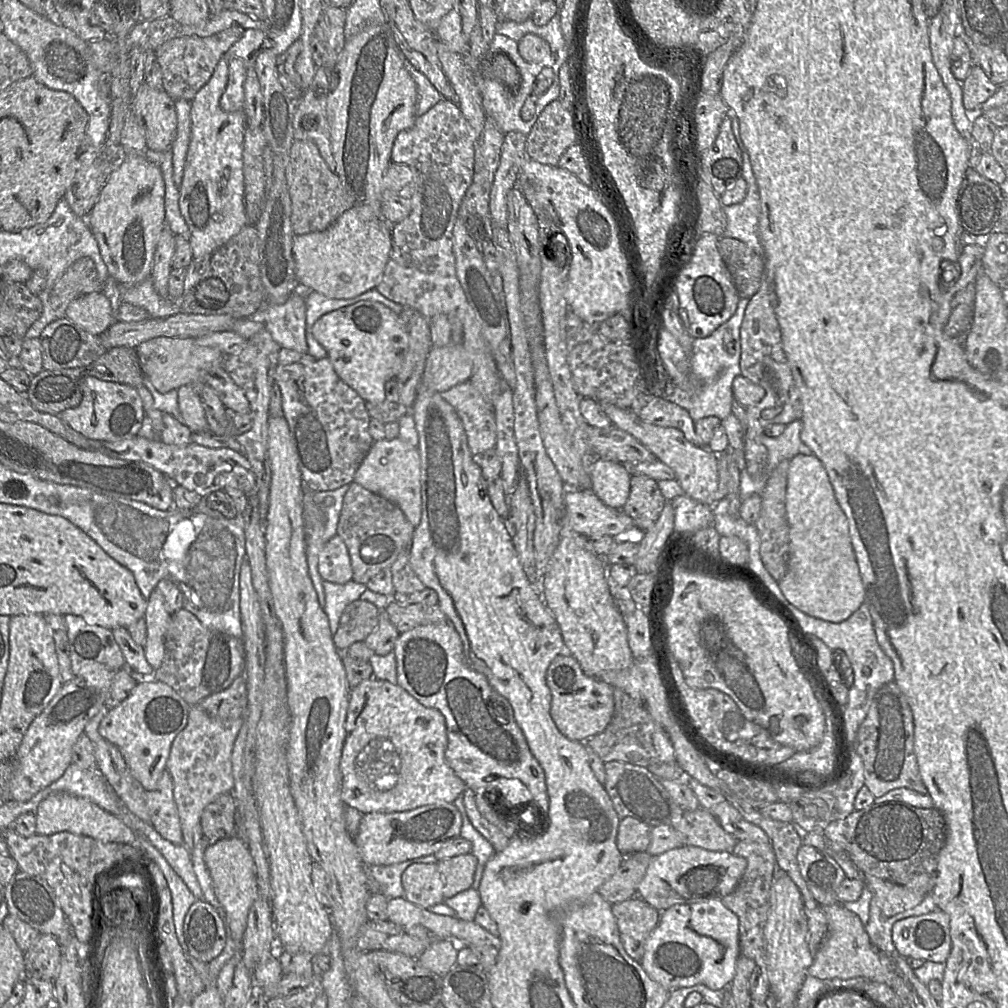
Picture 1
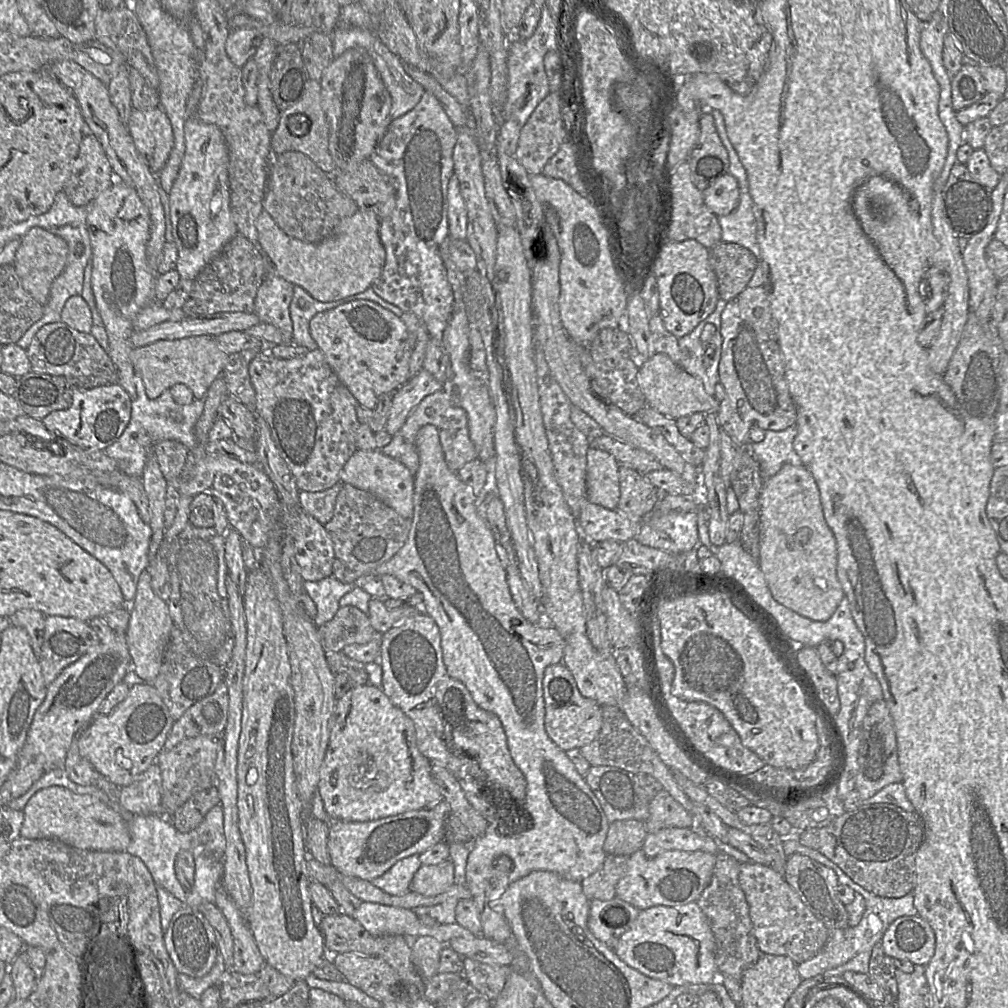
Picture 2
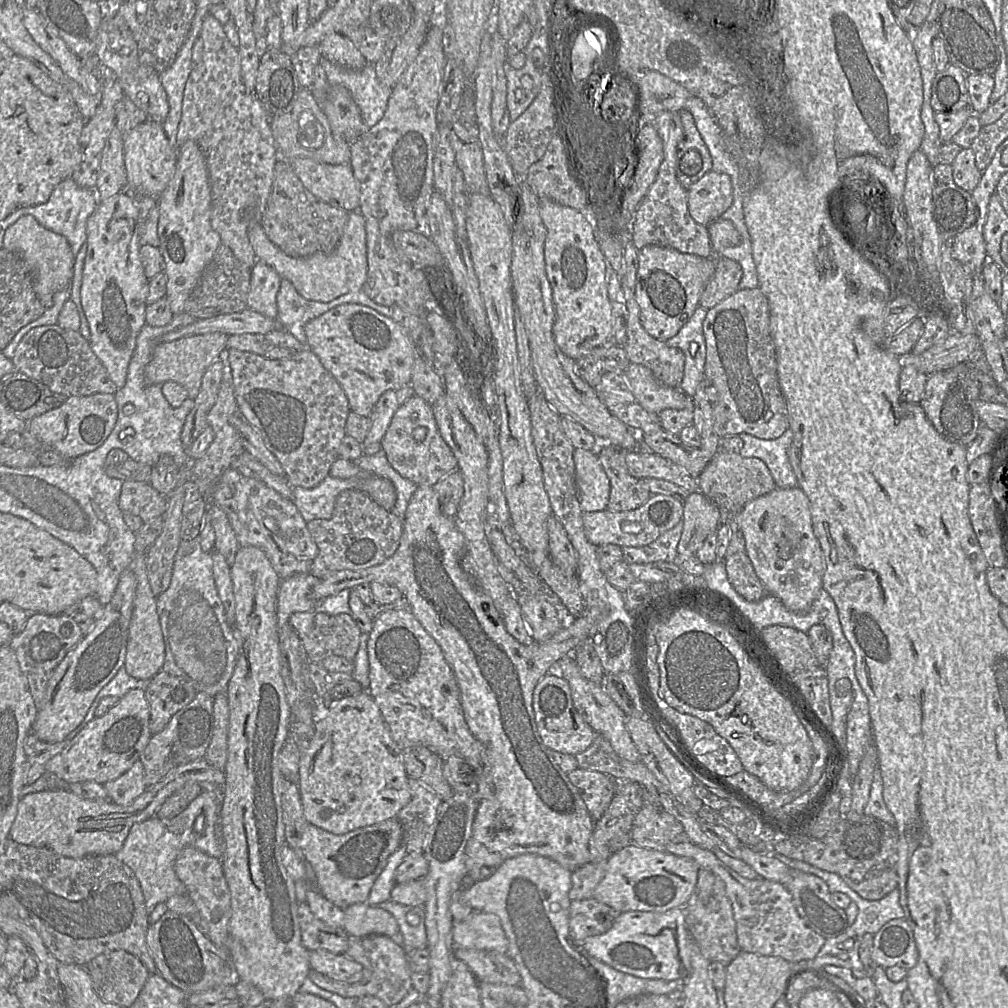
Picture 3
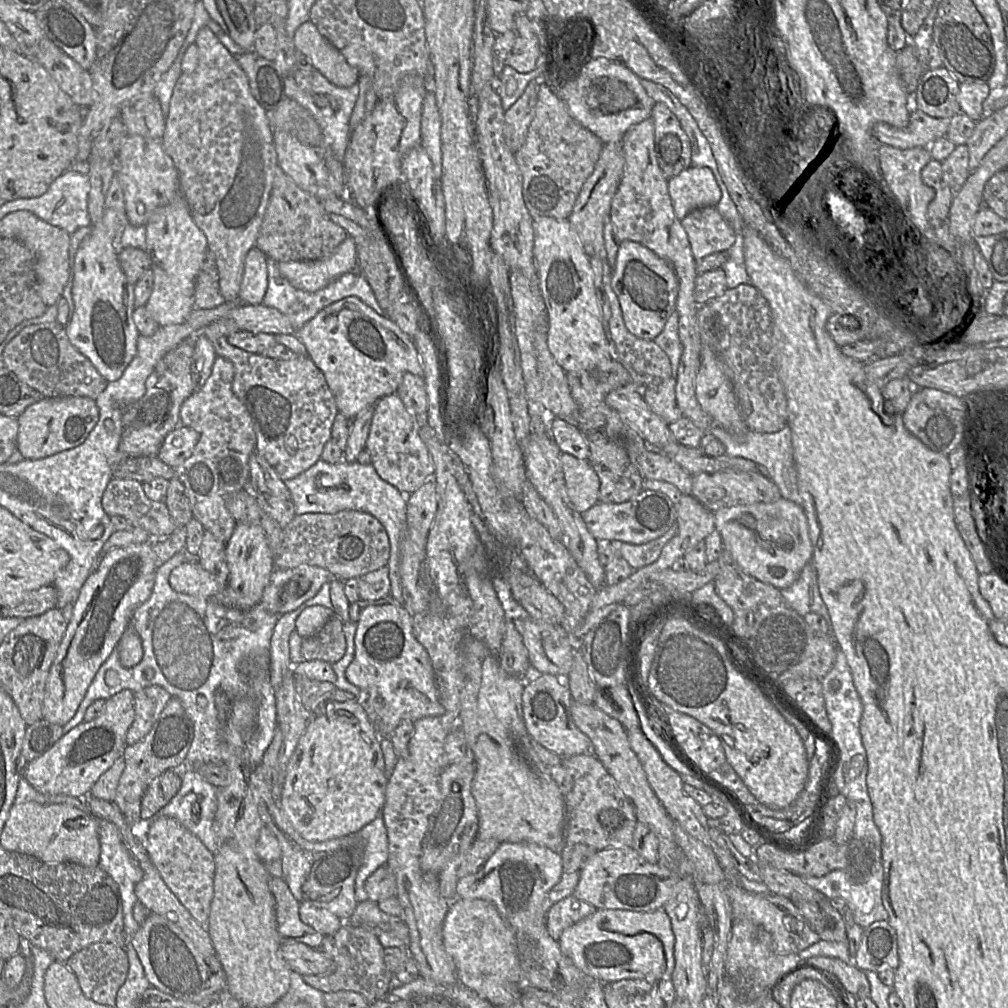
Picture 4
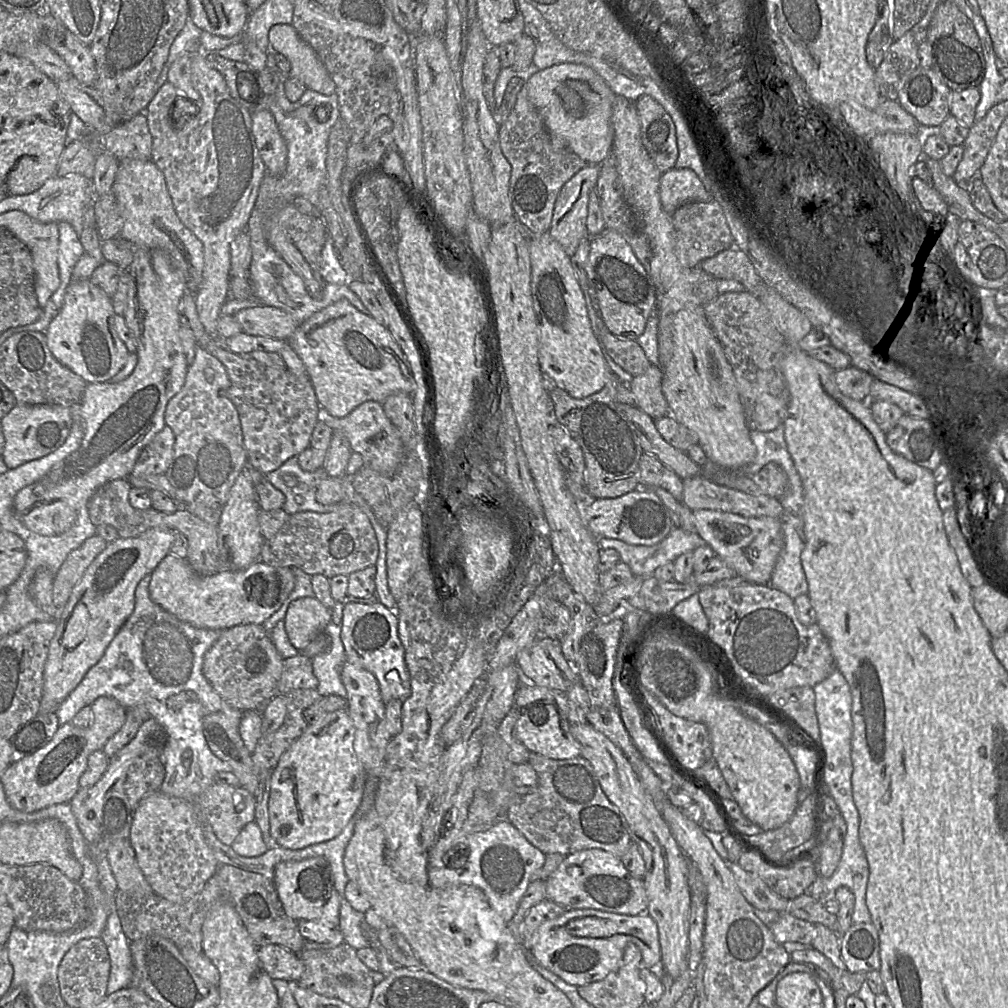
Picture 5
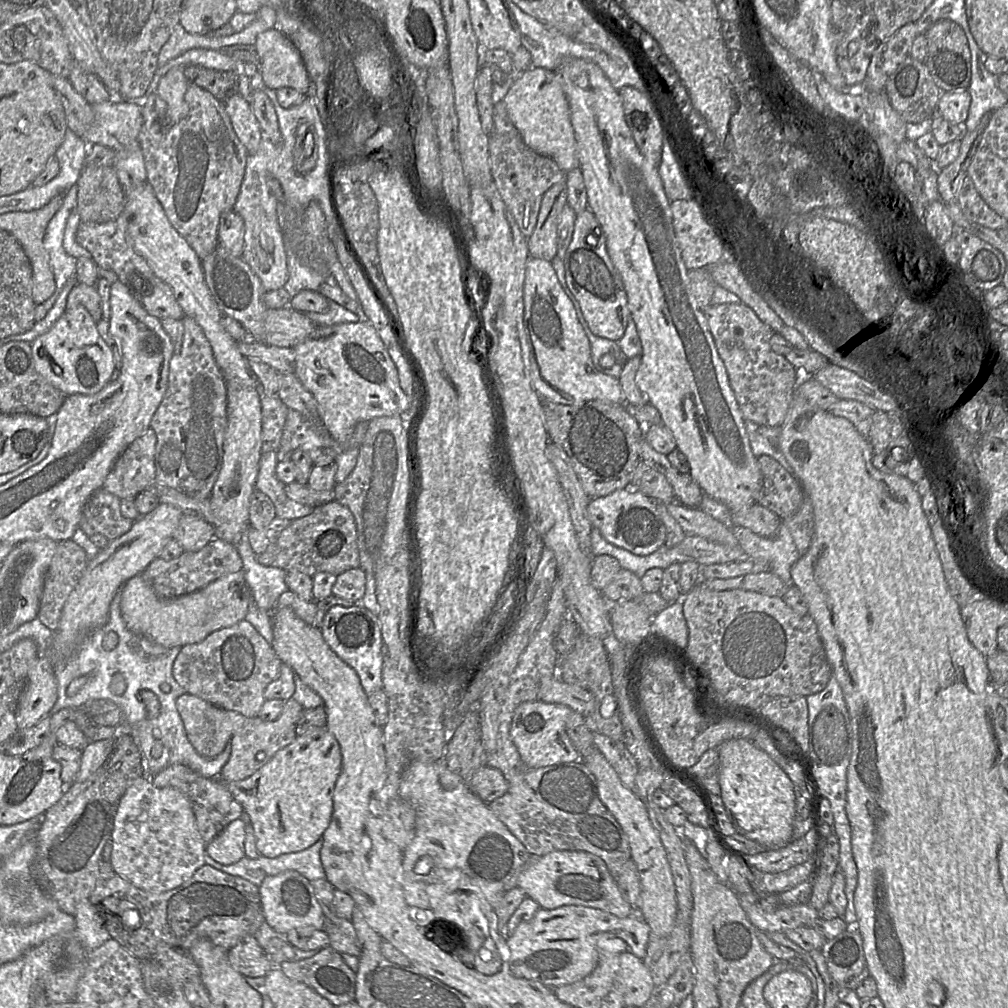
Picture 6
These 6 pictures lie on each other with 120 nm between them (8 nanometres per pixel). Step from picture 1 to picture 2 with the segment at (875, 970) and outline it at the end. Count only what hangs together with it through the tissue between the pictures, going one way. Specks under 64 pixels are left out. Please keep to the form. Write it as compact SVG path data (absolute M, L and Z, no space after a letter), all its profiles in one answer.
M844 930L830 932L830 939L816 956L797 964L798 974L803 980L822 975L856 956L851 942L844 936Z

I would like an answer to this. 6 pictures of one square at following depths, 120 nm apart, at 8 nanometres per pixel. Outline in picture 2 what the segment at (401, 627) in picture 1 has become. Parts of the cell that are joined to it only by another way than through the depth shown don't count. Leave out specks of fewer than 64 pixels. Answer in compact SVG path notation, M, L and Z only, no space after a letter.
M373 598L369 602L367 613L374 630L382 634L420 614L425 614L422 607L402 607L390 610L385 607L383 600Z

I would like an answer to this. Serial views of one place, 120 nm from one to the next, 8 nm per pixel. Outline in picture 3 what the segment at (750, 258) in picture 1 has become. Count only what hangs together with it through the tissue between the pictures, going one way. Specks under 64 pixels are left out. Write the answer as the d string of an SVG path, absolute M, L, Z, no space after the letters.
M715 256L715 272L707 282L699 300L699 306L711 308L739 290L742 278L740 264L732 259Z

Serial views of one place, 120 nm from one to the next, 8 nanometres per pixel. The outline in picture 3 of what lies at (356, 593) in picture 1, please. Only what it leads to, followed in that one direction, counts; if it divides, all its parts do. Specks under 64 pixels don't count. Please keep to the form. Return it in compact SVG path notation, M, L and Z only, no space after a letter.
M309 573L296 574L283 578L277 593L277 625L280 629L289 622L292 614L298 611L314 611L320 601L313 601L310 593L320 578Z

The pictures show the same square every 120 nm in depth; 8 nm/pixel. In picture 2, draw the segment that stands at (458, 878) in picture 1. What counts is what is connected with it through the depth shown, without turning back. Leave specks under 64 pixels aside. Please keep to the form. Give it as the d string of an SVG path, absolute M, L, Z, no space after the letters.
M451 859L436 865L423 865L414 874L409 891L434 897L449 889L455 881L455 866Z

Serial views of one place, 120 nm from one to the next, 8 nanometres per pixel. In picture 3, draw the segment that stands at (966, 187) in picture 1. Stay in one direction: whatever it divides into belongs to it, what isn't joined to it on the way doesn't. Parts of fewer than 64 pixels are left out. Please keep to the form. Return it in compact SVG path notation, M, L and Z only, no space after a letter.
M938 163L932 169L934 220L940 237L944 241L950 241L951 247L953 238L973 226L978 218L978 208L971 192L954 182L952 172L951 164Z

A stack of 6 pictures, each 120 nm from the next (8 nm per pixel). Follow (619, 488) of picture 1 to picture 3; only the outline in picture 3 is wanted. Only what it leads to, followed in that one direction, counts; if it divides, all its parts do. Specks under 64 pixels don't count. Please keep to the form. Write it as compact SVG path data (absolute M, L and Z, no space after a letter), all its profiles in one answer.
M575 449L575 485L582 512L607 508L610 481L595 450Z

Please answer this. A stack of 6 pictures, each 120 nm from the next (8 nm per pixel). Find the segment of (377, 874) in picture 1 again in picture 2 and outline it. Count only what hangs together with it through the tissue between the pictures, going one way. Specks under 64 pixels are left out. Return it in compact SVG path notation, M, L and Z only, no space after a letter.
M418 854L406 857L396 862L383 875L374 879L372 883L390 895L404 895L409 891L413 876L421 866Z

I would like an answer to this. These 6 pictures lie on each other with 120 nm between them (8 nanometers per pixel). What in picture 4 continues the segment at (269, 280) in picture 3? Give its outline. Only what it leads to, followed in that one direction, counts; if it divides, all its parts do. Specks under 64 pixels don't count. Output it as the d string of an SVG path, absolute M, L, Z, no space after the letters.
M257 246L247 252L239 291L242 304L262 304L268 286L266 258Z

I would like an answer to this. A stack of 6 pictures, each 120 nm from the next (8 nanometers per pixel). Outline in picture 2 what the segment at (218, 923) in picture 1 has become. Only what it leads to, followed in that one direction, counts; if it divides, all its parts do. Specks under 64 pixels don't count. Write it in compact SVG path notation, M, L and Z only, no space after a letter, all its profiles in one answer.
M188 905L181 907L170 920L163 937L178 974L200 978L211 970L216 960L217 941L213 927L201 912Z

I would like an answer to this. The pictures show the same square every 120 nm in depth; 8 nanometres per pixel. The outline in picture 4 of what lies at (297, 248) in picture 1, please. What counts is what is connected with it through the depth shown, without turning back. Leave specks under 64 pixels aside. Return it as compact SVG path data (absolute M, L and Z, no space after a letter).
M348 236L327 257L317 260L277 261L280 274L303 291L316 292L358 266L355 239Z

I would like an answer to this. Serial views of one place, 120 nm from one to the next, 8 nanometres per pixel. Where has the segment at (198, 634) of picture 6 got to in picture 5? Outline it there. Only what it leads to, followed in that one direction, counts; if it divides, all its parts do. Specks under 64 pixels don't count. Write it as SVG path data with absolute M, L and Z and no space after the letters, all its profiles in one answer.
M168 554L151 573L149 594L153 602L181 621L187 622L196 628L226 630L250 623L263 624L265 620L281 608L294 586L295 575L290 567L274 567L257 561L242 570L201 575L192 568L187 558Z

